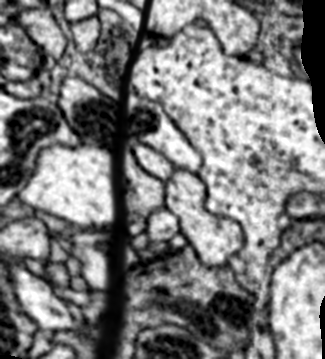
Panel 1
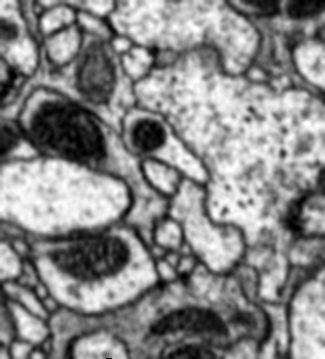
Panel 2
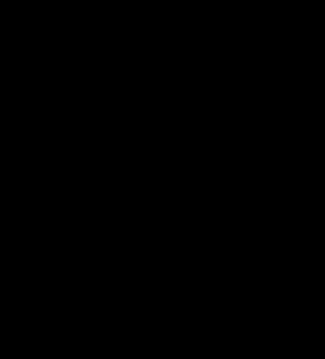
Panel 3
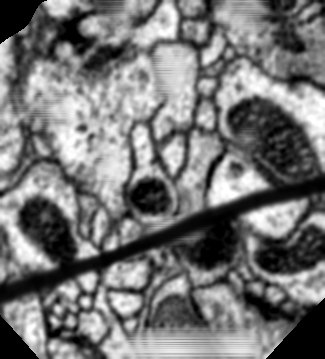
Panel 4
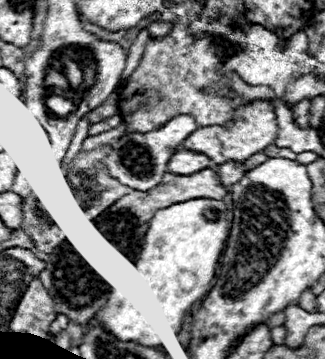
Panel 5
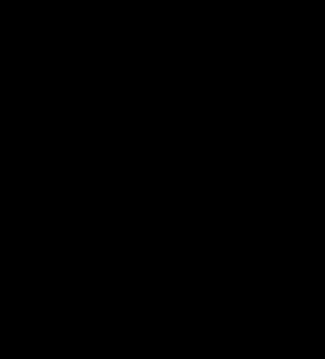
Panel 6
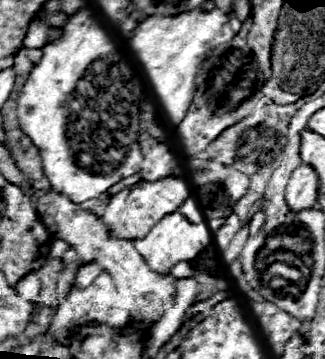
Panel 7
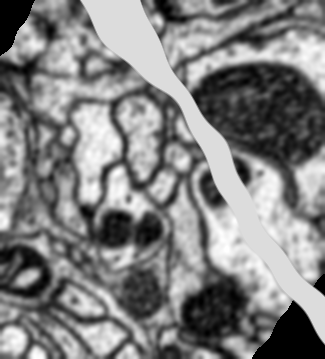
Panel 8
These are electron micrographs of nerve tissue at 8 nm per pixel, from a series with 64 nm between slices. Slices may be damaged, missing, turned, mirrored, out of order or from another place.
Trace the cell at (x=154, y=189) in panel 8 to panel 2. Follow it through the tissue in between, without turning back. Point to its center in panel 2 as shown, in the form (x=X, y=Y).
(x=165, y=179)

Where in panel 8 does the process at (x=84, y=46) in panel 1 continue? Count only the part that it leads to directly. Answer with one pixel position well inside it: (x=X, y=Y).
(x=102, y=337)

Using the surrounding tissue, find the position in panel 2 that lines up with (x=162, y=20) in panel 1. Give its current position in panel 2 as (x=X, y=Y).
(x=164, y=35)

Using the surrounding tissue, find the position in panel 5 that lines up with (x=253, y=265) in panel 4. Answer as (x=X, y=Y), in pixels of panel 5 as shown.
(x=84, y=325)

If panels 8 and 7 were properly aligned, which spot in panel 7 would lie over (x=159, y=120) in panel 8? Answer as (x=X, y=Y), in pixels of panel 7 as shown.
(x=134, y=190)

